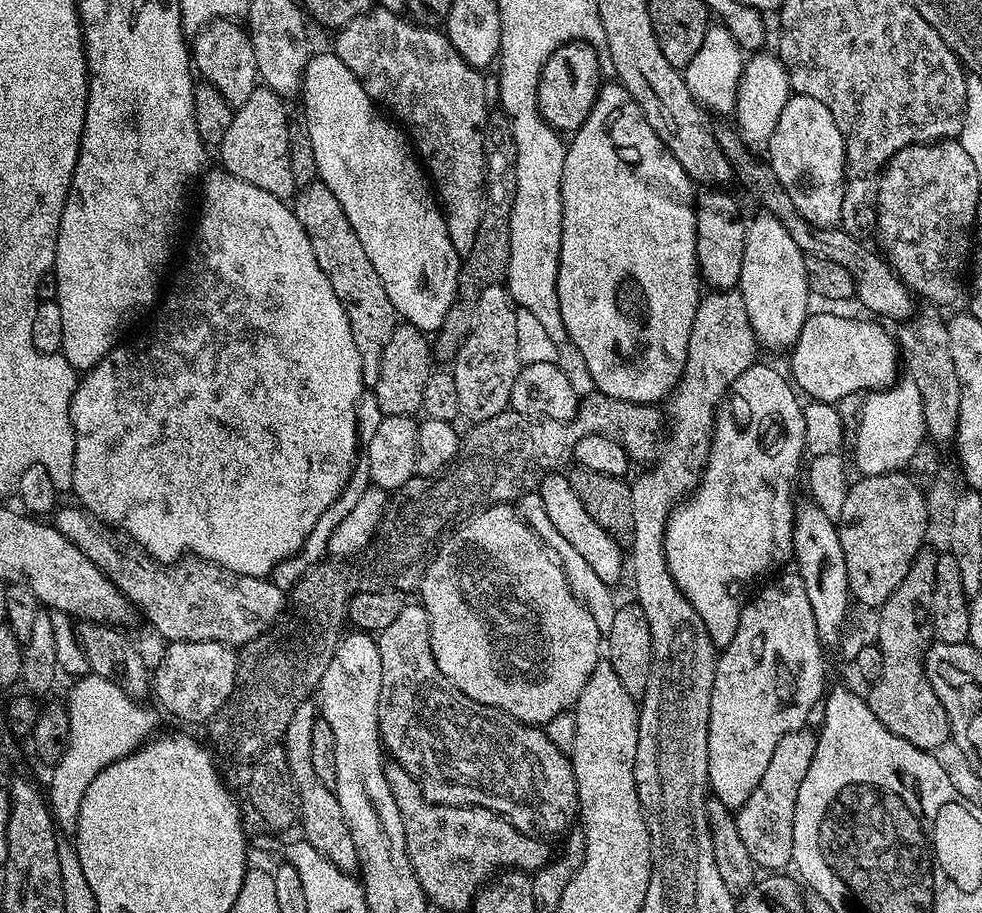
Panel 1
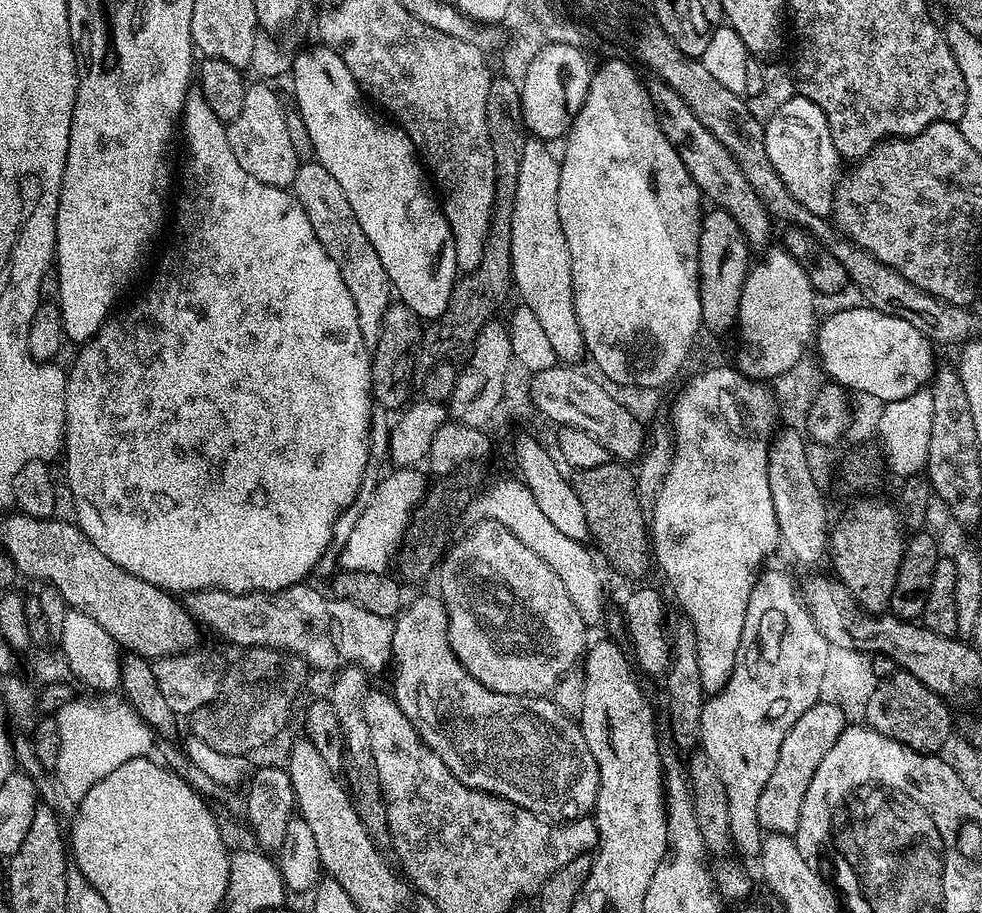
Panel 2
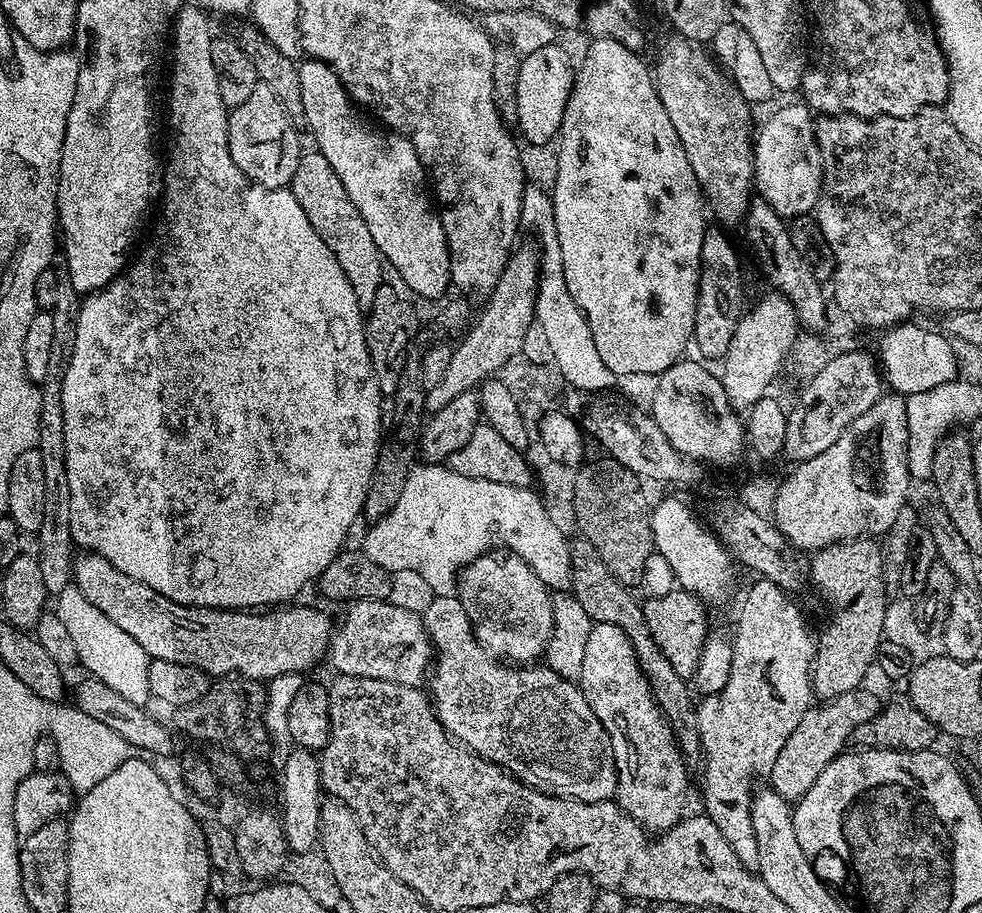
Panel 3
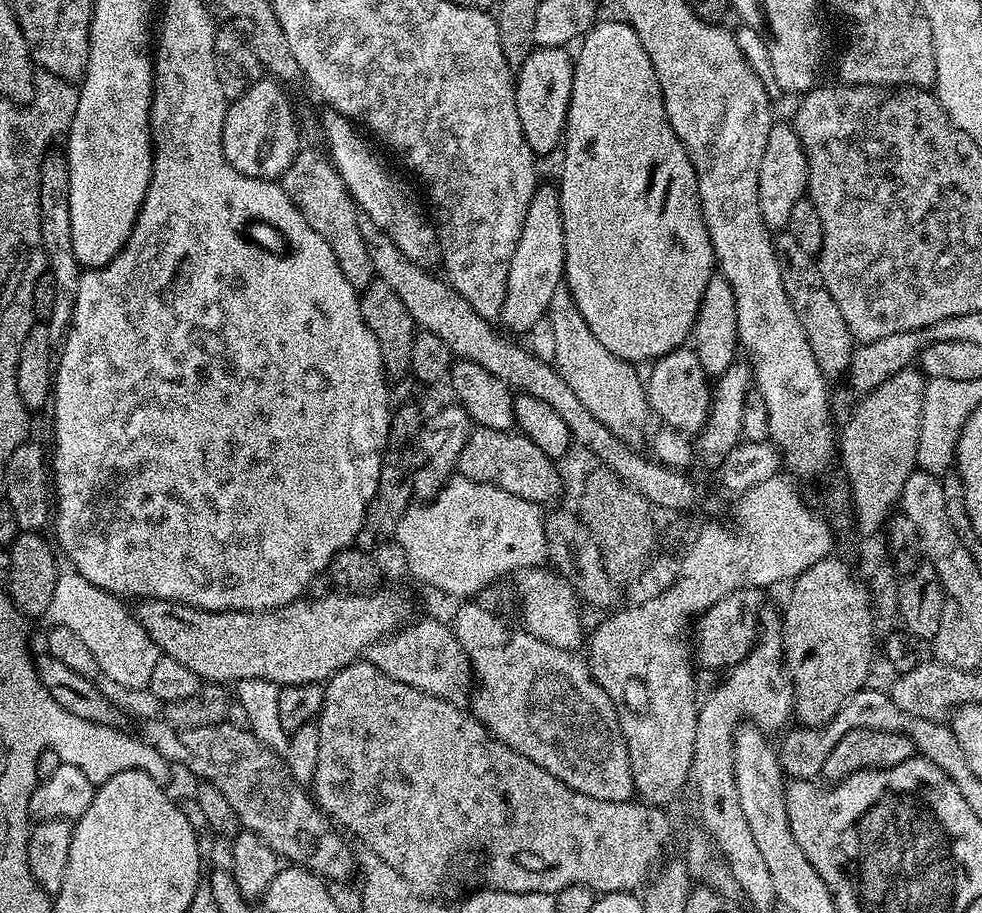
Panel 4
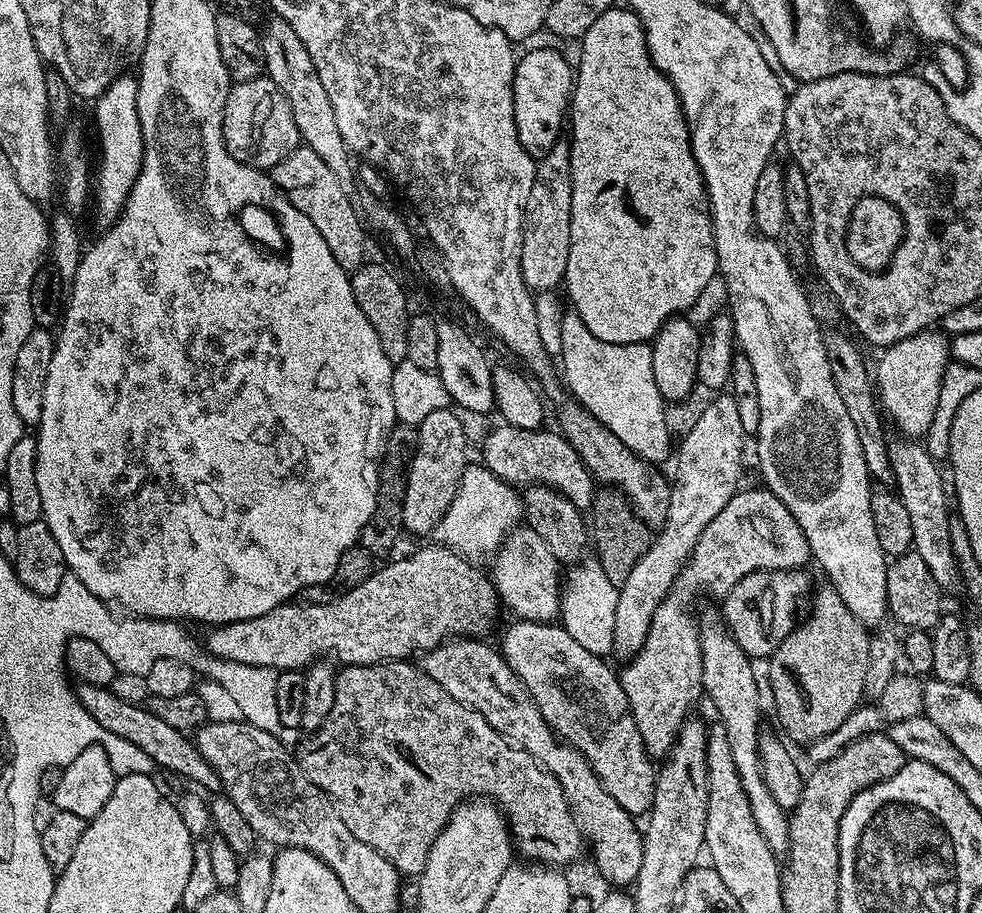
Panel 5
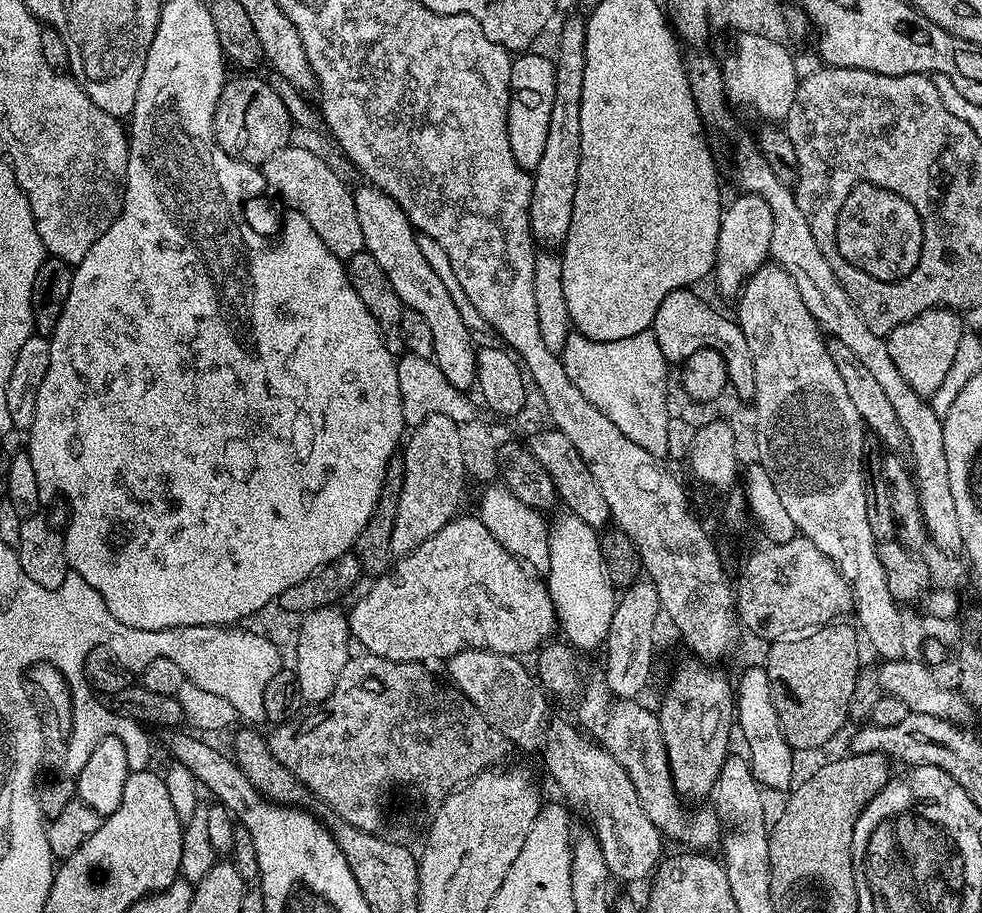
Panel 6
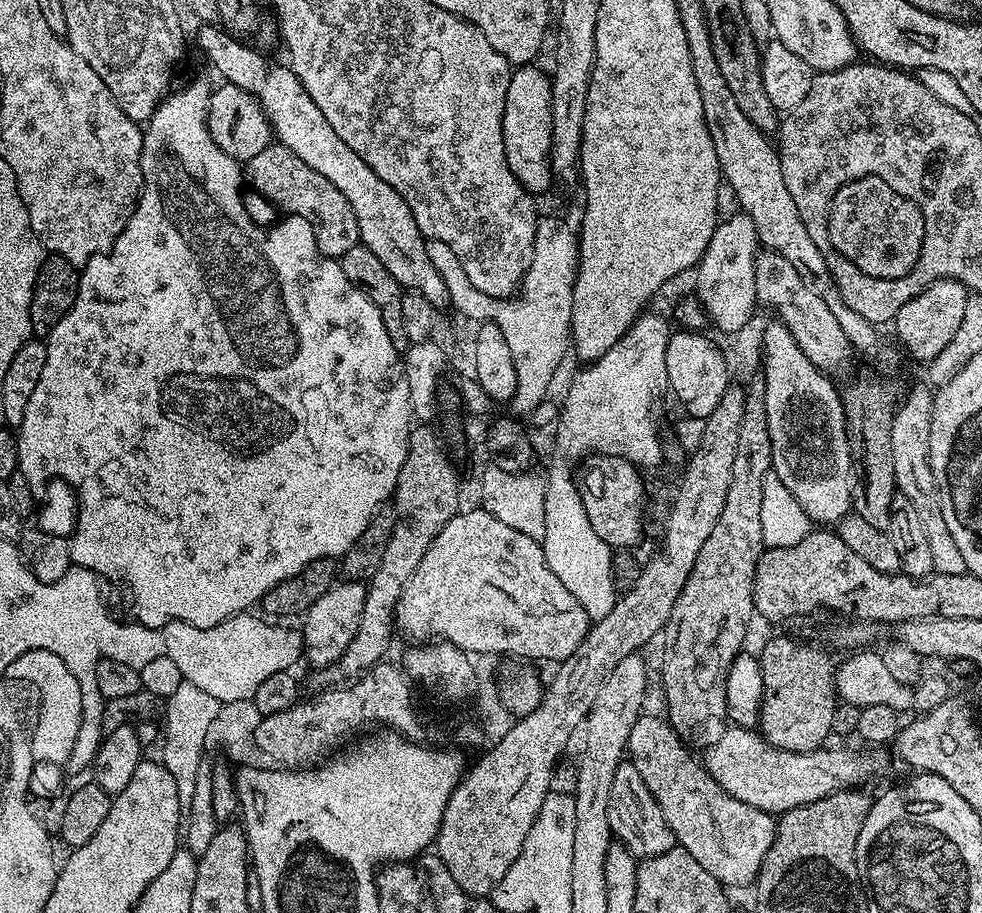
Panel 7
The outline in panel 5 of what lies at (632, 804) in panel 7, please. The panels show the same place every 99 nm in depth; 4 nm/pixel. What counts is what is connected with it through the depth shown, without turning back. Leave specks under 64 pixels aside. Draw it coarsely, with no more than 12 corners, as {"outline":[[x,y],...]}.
{"outline":[[446,640],[424,672],[558,778],[612,883],[644,838],[493,645]]}

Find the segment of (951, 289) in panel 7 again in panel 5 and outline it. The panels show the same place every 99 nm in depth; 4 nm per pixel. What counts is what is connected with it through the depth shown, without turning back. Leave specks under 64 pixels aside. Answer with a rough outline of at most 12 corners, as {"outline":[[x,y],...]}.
{"outline":[[925,330],[874,364],[883,415],[923,437],[938,410],[949,337]]}

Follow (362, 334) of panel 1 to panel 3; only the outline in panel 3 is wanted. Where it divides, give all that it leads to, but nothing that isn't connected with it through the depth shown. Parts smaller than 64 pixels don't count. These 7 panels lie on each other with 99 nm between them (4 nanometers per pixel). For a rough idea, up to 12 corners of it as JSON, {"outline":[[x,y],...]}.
{"outline":[[318,150],[305,151],[290,191],[338,258],[361,309],[386,261]]}

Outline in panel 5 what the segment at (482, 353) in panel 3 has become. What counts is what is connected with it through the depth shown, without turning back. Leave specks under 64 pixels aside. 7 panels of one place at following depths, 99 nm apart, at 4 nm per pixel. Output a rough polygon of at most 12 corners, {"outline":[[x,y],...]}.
{"outline":[[571,153],[539,157],[522,226],[522,278],[536,294],[570,258]]}

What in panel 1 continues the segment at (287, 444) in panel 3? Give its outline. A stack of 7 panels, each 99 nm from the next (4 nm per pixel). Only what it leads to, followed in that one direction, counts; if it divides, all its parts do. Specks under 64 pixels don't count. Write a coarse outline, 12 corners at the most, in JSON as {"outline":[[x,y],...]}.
{"outline":[[203,177],[72,492],[268,578],[356,464],[362,358],[289,201]]}

